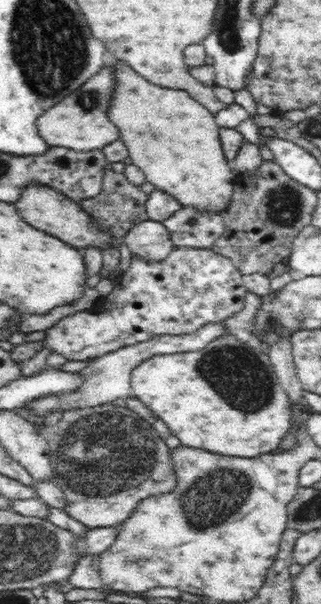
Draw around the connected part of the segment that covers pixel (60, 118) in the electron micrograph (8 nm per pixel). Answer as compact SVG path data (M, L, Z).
M104 64L100 73L84 83L78 92L68 94L62 102L54 104L50 110L40 114L36 119L39 136L48 147L69 148L74 152L90 152L101 149L120 138L118 128L114 128L106 110L114 92L114 78L111 66Z

